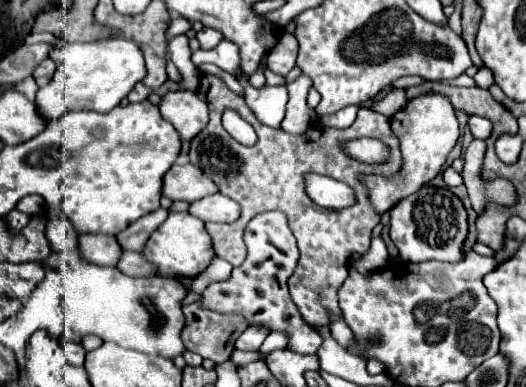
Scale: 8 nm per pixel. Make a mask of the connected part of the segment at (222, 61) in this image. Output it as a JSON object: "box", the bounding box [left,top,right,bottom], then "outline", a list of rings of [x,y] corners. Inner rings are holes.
{"box":[191,39,241,75],"outline":[[[223,39],[215,49],[211,49],[211,51],[203,51],[203,49],[195,51],[195,53],[191,55],[191,61],[193,61],[197,67],[199,67],[201,63],[213,63],[213,65],[217,65],[217,67],[221,67],[223,71],[233,73],[233,75],[241,71],[237,45],[233,45],[233,43],[225,41],[225,39]]]}

